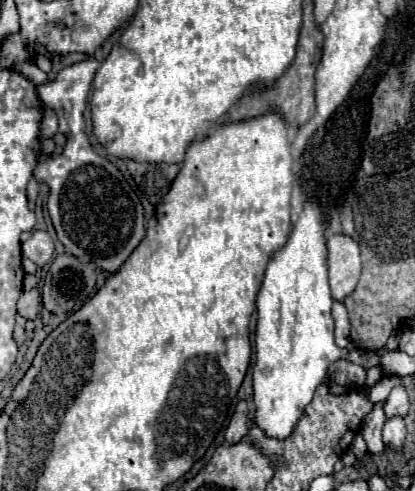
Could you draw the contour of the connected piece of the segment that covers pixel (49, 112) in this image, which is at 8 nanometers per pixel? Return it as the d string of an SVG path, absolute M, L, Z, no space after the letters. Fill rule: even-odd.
M46 108L40 125L40 137L51 138L57 131L58 119L56 113L52 109Z

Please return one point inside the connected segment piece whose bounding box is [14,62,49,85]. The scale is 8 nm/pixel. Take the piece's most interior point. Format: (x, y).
(33, 72)

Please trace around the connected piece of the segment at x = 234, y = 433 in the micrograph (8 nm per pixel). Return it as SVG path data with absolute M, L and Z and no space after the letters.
M240 401L236 405L236 411L228 423L228 429L226 429L226 441L228 443L238 443L250 429L250 411L248 411L248 403L246 401Z

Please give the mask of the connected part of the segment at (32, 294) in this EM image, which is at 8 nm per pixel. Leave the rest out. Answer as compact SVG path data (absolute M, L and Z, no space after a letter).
M30 289L30 291L24 291L20 301L18 301L18 313L24 317L24 319L36 319L38 311L40 311L40 303L42 303L42 295L38 289Z

